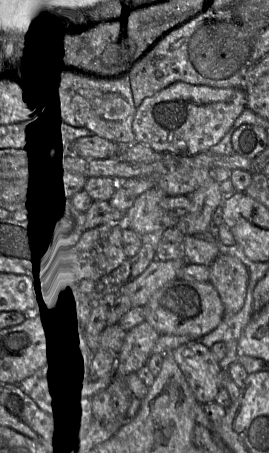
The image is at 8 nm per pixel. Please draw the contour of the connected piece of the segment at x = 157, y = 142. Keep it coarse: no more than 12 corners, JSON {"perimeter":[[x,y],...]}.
{"perimeter":[[175,83],[137,108],[136,143],[196,156],[247,108],[244,91]]}

